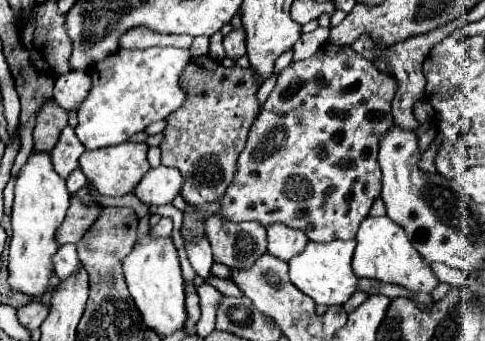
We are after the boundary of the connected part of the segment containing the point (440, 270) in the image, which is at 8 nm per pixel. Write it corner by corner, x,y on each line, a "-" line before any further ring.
433,263
432,270
440,282
446,282
451,286
463,288
466,285
468,274
448,267
442,263

